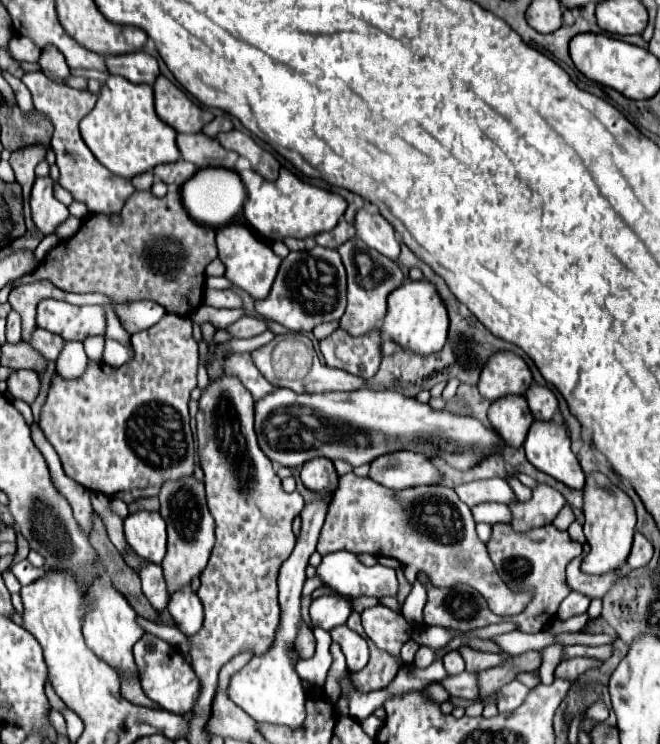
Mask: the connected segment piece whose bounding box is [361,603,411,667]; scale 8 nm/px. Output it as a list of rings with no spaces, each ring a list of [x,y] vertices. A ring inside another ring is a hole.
[[[379,603],[375,607],[365,609],[361,613],[361,619],[365,633],[379,649],[393,655],[401,667],[411,667],[401,659],[401,645],[411,637],[411,625],[401,613]]]

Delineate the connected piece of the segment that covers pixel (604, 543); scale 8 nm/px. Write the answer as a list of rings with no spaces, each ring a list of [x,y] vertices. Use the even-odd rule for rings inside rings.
[[[593,473],[587,477],[585,489],[583,489],[585,505],[585,537],[591,547],[587,557],[583,559],[581,567],[589,575],[603,575],[621,569],[627,563],[631,543],[633,543],[633,533],[635,533],[635,507],[633,501],[619,489],[615,487],[603,473]]]

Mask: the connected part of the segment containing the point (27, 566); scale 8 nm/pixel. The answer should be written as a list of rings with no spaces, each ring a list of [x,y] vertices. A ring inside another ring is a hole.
[[[27,559],[25,561],[21,561],[21,563],[17,563],[17,565],[13,565],[13,575],[19,579],[19,583],[21,585],[29,585],[29,583],[33,583],[33,581],[37,581],[43,573],[45,573],[45,569],[43,567],[33,567]]]

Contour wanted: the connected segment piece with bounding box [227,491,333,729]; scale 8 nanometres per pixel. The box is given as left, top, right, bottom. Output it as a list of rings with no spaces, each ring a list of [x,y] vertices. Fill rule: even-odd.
[[[323,491],[317,493],[317,497],[307,503],[301,511],[301,533],[297,537],[297,545],[291,553],[291,557],[287,559],[287,563],[283,563],[281,571],[279,571],[279,605],[281,605],[281,621],[279,621],[279,629],[275,635],[273,645],[269,647],[267,653],[263,655],[255,655],[241,671],[237,671],[227,687],[227,697],[237,703],[247,715],[251,715],[255,721],[263,721],[263,723],[275,723],[275,725],[287,725],[287,727],[299,727],[305,719],[305,689],[301,683],[301,677],[295,671],[295,665],[291,663],[289,651],[297,639],[299,627],[303,623],[301,617],[301,589],[305,583],[305,567],[307,561],[311,557],[311,553],[317,547],[317,539],[321,533],[321,527],[325,523],[325,515],[327,515],[327,505],[329,499],[333,497],[333,491]]]

